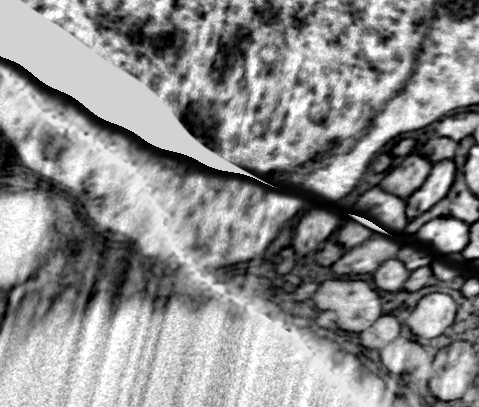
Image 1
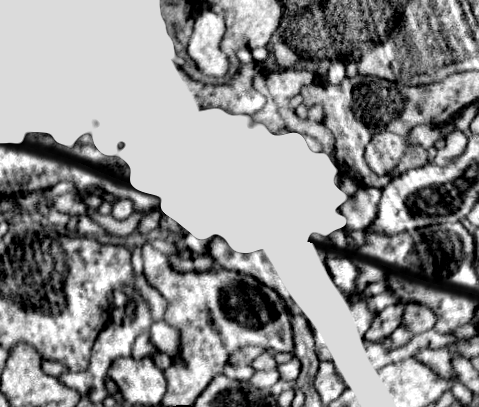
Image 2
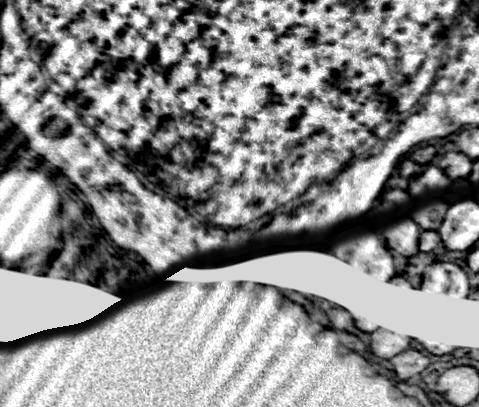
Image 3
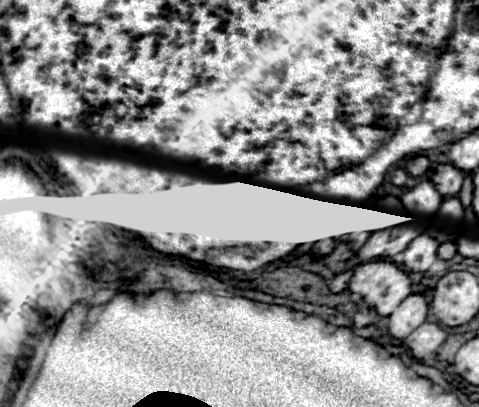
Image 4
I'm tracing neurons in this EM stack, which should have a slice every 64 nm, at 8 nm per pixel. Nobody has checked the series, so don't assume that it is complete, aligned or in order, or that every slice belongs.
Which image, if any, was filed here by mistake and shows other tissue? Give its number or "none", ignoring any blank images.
2

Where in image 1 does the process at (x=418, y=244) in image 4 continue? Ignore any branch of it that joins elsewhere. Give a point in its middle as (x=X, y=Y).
(x=389, y=276)

